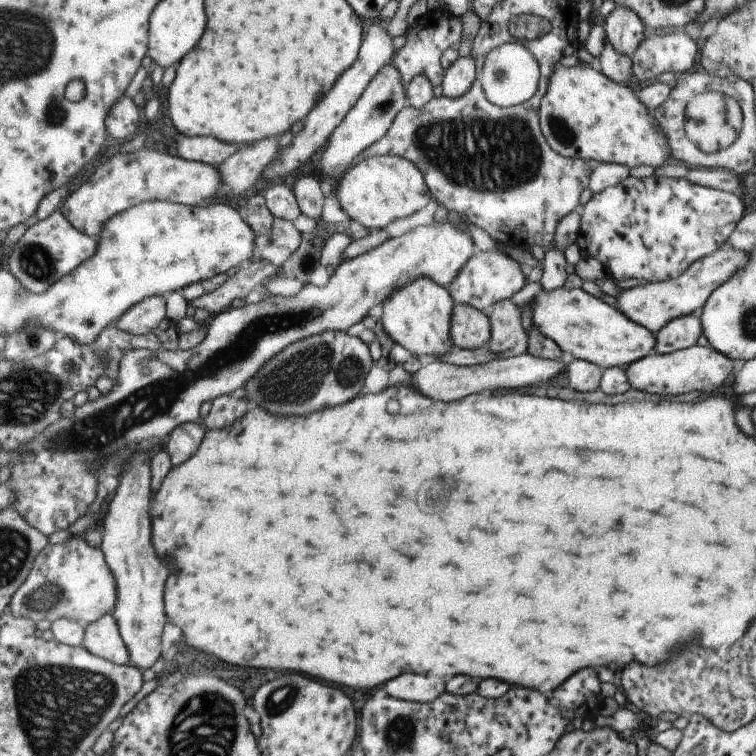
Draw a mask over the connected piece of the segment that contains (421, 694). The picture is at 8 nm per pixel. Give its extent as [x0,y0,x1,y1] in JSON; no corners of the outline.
[385,674,445,703]

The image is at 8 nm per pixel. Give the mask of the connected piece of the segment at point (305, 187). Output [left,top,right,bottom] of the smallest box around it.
[293,176,326,220]

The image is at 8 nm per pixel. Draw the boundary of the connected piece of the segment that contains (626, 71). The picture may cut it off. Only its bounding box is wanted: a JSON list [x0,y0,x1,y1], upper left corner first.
[595,38,632,86]

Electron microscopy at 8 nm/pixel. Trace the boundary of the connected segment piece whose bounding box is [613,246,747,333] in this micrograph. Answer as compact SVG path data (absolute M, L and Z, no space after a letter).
M720 247L712 254L693 262L679 276L660 282L646 282L628 290L621 290L616 296L615 310L629 321L647 328L649 332L659 332L669 320L694 314L702 309L709 294L747 264L747 252L739 252L729 247Z

